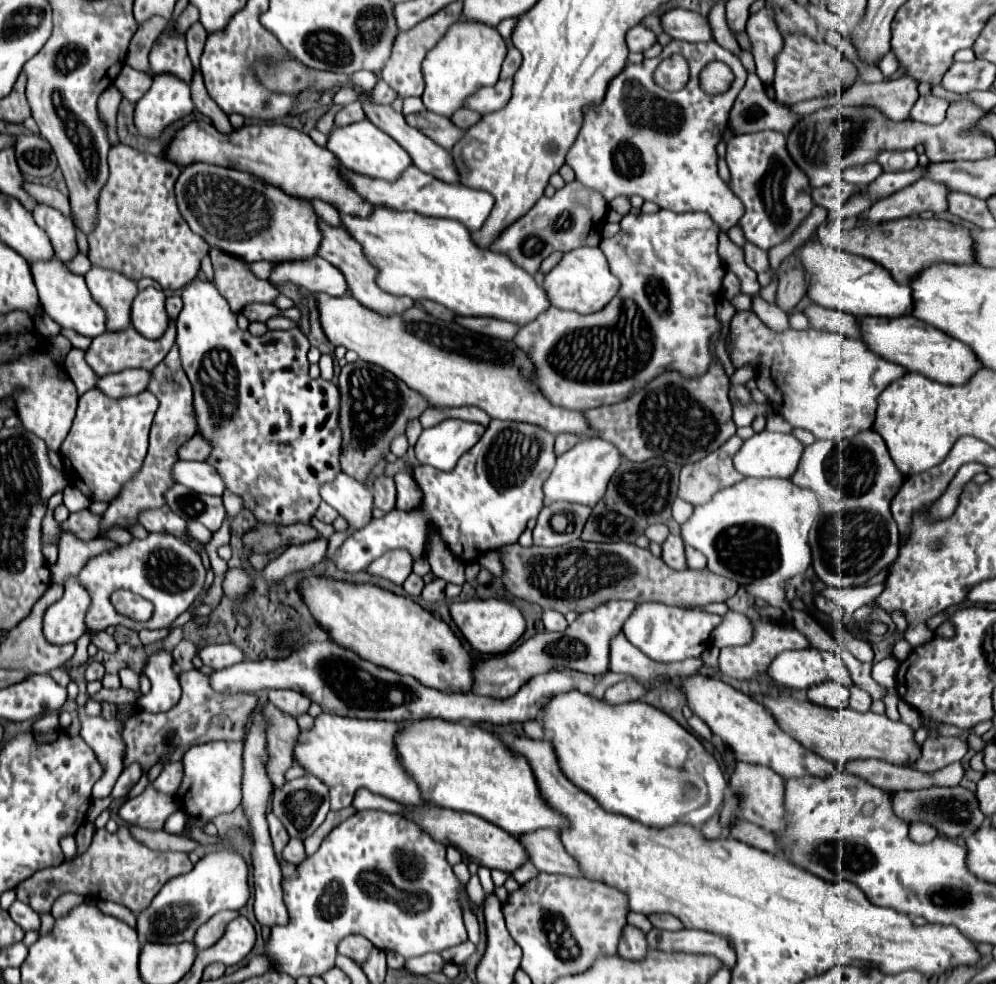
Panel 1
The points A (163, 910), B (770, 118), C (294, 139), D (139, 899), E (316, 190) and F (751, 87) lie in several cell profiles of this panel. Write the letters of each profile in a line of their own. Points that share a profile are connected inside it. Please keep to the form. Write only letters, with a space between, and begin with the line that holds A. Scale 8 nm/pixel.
A
B F
C E
D

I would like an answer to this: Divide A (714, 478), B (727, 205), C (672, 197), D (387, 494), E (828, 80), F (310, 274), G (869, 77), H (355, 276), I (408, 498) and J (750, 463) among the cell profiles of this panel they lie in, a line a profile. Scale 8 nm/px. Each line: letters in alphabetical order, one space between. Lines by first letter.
A
B C
D
E
F
G
H
I
J

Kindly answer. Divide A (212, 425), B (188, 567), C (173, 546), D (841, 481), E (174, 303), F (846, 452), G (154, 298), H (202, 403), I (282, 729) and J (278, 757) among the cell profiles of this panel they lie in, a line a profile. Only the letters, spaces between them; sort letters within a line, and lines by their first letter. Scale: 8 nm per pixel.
A H
B C
D F
E
G
I J

